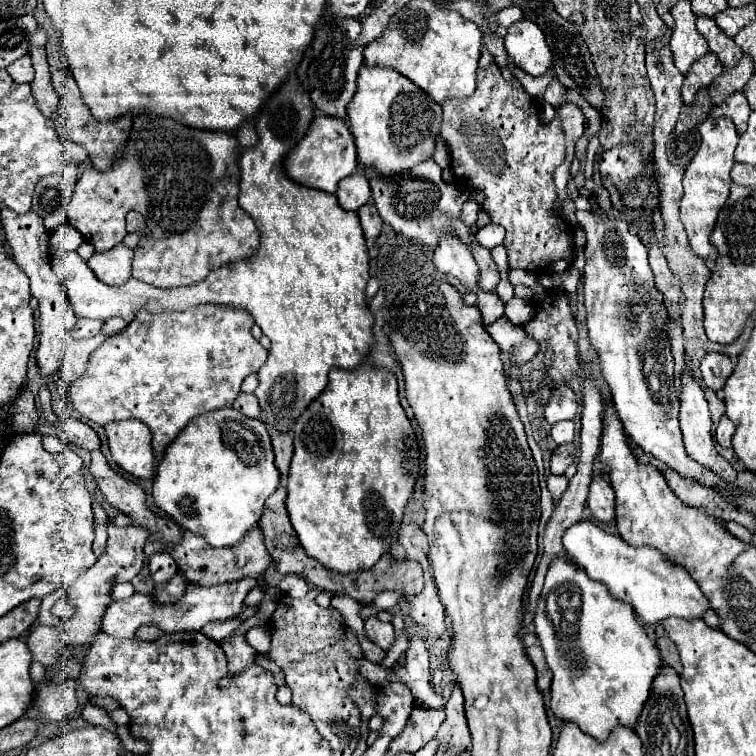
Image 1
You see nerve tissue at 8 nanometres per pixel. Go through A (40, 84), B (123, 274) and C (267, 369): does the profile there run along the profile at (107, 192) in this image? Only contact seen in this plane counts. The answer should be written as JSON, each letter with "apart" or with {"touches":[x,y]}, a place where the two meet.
{"A":"apart","B":{"touches":[109,249]},"C":{"touches":[212,270]}}

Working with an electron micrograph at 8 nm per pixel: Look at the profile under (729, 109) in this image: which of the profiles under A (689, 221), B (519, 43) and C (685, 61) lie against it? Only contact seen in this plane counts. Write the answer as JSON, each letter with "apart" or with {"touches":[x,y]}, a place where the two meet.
{"A":{"touches":[728,119]},"B":"apart","C":"apart"}

